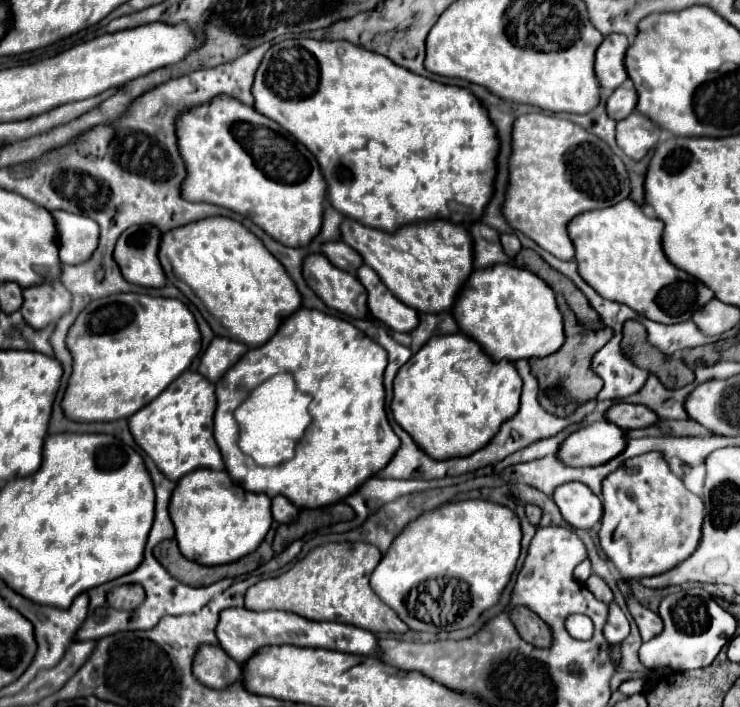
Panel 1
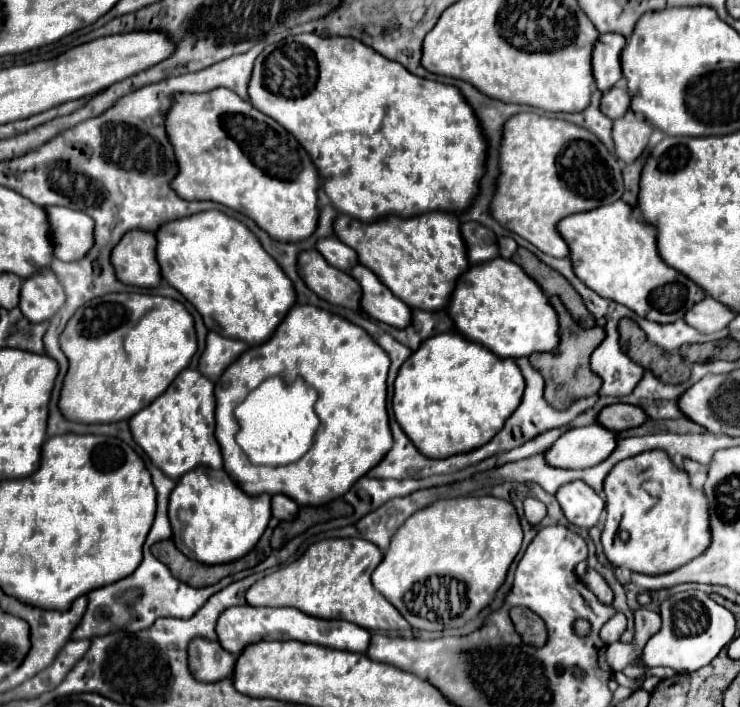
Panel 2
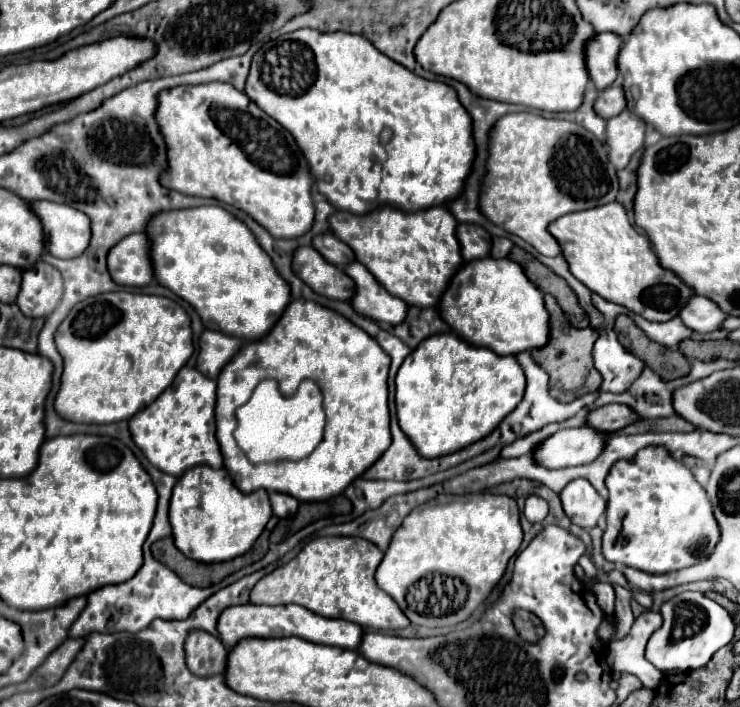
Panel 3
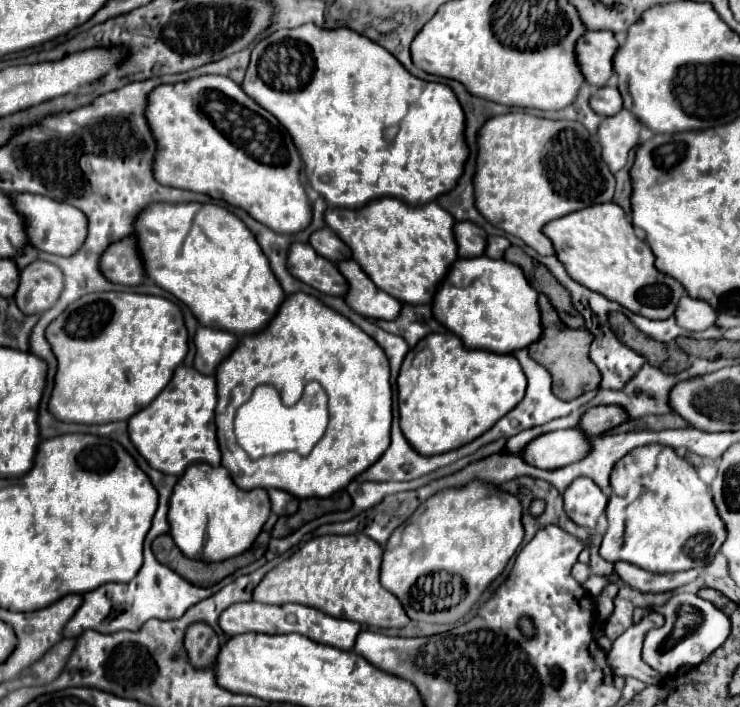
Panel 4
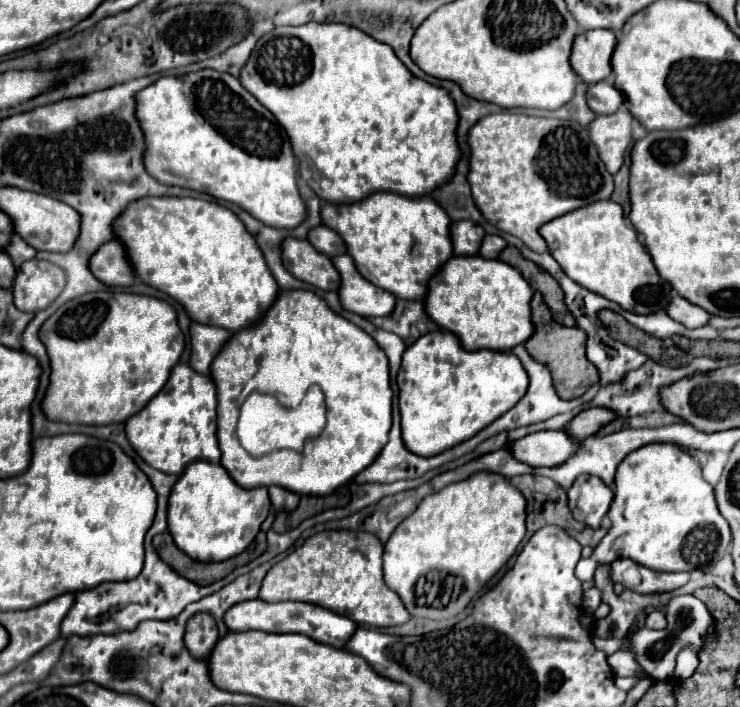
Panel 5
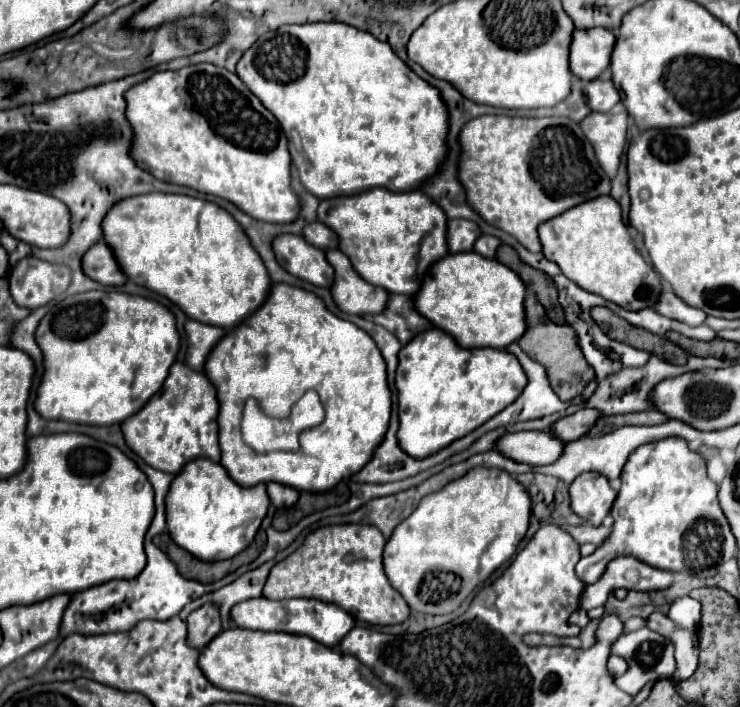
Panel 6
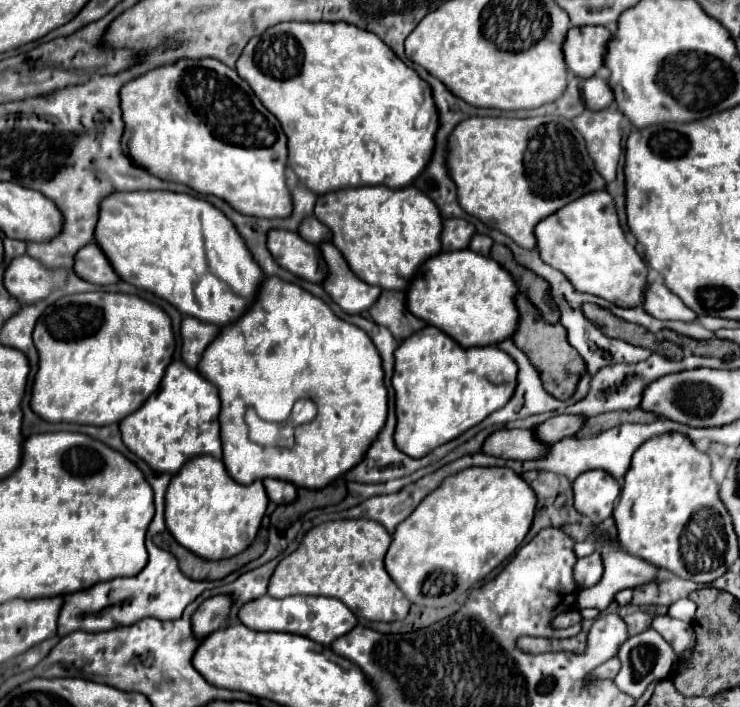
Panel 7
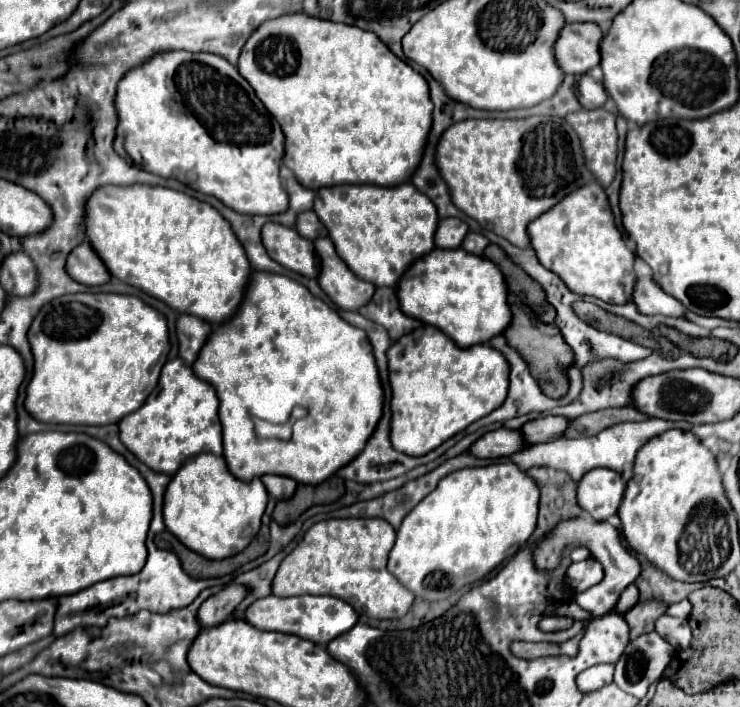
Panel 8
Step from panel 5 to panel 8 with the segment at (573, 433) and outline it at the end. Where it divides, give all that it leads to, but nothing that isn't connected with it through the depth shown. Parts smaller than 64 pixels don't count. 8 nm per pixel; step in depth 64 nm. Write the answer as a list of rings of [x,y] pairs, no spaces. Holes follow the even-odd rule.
[[[544,416],[544,418],[526,422],[520,428],[520,432],[526,444],[540,444],[540,442],[550,442],[550,440],[560,438],[566,426],[568,426],[568,420],[562,416]]]

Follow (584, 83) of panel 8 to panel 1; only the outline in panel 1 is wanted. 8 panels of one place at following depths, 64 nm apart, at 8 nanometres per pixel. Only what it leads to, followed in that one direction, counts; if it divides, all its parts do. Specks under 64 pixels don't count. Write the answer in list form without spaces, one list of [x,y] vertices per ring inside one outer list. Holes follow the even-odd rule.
[[[620,86],[612,92],[612,96],[606,102],[606,112],[612,120],[620,120],[626,118],[630,112],[634,112],[636,108],[636,90],[632,86]]]

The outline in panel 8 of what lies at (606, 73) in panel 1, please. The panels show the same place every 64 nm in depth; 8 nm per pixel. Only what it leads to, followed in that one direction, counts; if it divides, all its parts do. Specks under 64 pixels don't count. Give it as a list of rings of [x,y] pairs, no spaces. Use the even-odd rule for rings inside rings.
[[[576,22],[566,24],[560,30],[554,56],[558,66],[566,74],[586,74],[590,68],[600,64],[600,40],[604,32],[594,22]]]

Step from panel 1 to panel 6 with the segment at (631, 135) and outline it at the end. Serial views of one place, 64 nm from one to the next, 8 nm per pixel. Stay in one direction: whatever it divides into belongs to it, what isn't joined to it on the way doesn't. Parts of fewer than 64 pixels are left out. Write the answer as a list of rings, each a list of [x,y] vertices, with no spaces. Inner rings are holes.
[[[624,110],[616,114],[590,112],[580,122],[580,128],[584,130],[584,136],[592,142],[600,168],[604,168],[608,178],[616,176],[620,156],[626,144],[626,124],[628,124],[628,114]]]

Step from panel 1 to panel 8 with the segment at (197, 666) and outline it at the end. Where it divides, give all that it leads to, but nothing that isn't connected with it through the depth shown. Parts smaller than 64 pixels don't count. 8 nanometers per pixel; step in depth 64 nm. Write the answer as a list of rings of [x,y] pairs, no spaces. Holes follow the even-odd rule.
[[[230,584],[218,594],[210,596],[198,610],[198,622],[202,628],[216,626],[230,618],[234,608],[248,596],[248,586],[242,584]]]

